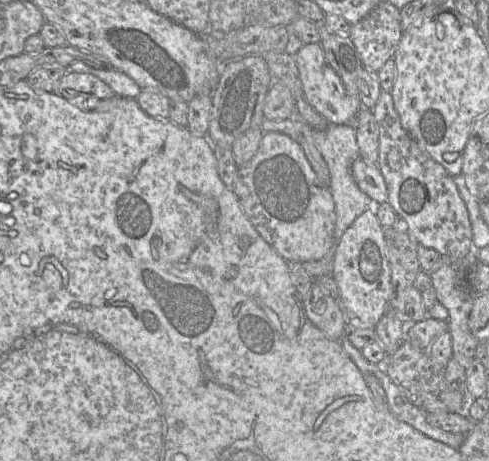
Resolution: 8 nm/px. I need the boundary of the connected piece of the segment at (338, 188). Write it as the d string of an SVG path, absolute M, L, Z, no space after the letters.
M299 118L285 119L283 121L265 119L261 124L261 130L265 133L279 132L286 134L299 143L301 139L312 139L316 148L327 163L330 172L329 190L333 197L337 216L334 231L334 244L322 259L300 263L313 278L331 275L337 242L342 237L344 231L346 231L362 213L368 209L374 209L373 200L359 189L352 175L352 164L359 157L355 126L353 123L339 125L327 124L323 129L314 129Z

